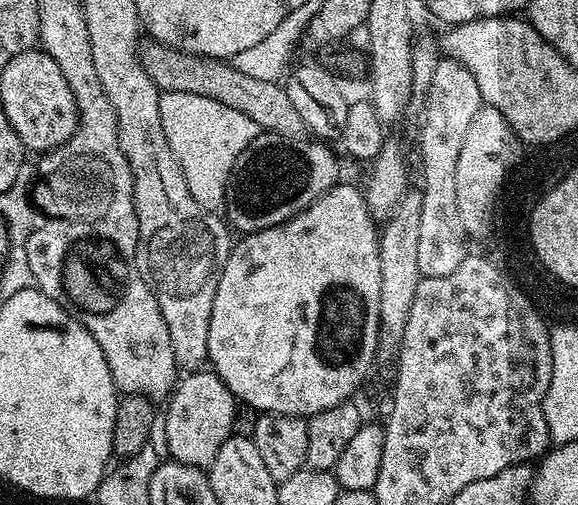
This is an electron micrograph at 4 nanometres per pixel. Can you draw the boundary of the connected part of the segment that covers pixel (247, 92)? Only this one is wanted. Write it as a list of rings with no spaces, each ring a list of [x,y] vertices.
[[[142,43],[139,48],[141,65],[143,70],[147,70],[147,78],[151,78],[151,82],[155,82],[161,92],[199,94],[215,102],[223,102],[223,106],[231,106],[231,110],[247,114],[247,118],[251,118],[251,122],[255,122],[261,132],[301,136],[306,131],[303,118],[299,118],[284,83],[276,84],[273,80],[252,76],[228,60],[208,60],[205,56],[192,56],[165,44],[148,43]]]

